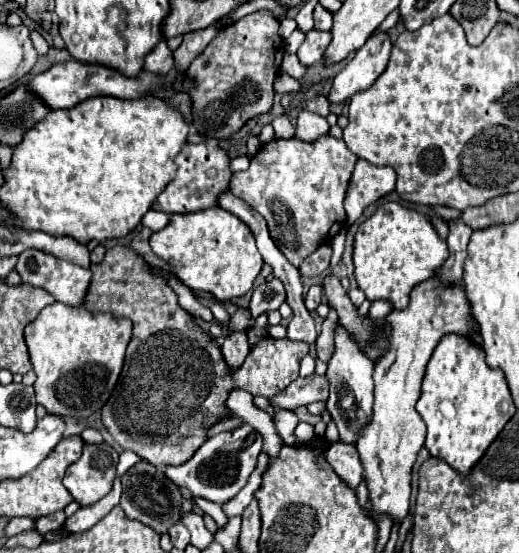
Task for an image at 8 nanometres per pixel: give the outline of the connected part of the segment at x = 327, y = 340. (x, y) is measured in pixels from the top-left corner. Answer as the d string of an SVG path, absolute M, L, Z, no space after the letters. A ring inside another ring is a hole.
M331 309L327 319L323 321L323 329L317 337L317 343L315 343L315 351L317 351L317 359L319 361L329 361L331 359L331 353L333 353L333 329L335 329L335 323L337 323L337 313Z

